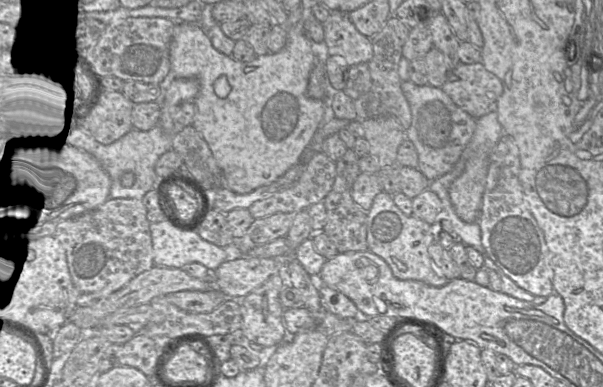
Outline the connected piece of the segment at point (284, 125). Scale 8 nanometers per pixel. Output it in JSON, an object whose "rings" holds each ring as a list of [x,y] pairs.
{"rings":[[[176,23],[169,48],[170,78],[196,79],[199,82],[199,91],[193,100],[195,115],[192,126],[207,142],[221,169],[223,187],[245,194],[276,181],[305,157],[321,123],[334,118],[327,96],[312,99],[307,95],[309,76],[315,64],[312,43],[303,31],[303,24],[297,23],[288,27],[287,43],[282,50],[240,62],[216,50],[206,30],[198,23]]]}

